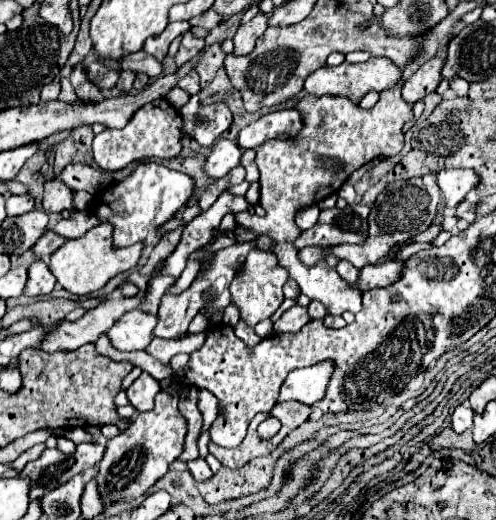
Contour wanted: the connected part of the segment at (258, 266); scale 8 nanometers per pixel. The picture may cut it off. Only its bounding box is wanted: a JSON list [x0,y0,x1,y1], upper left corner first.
[230,250,288,326]

